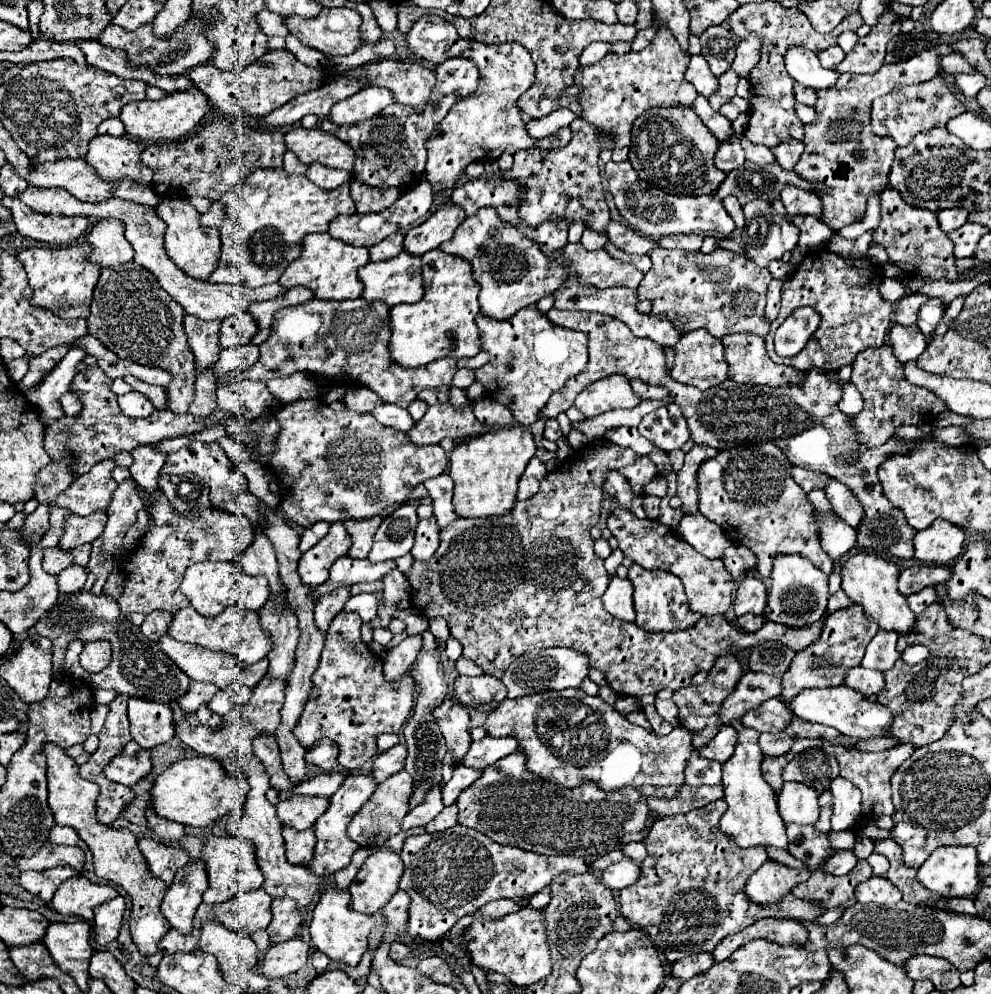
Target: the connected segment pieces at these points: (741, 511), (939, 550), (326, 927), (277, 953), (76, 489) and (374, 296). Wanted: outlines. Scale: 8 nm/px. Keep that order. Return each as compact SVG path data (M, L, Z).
M762 443L762 445L752 445L752 447L734 447L728 451L720 451L716 457L706 459L696 475L698 483L698 497L700 497L700 513L708 517L710 521L718 523L734 543L746 545L754 551L758 563L756 569L760 571L762 577L770 577L772 573L772 563L778 555L804 555L810 559L820 571L826 575L832 573L834 563L832 559L820 549L818 543L818 529L812 523L812 511L814 507L806 501L806 493L792 481L790 475L792 465L784 457L784 453L772 445L772 443Z
M934 521L924 531L916 531L916 559L922 563L950 563L962 553L964 531L948 521Z
M336 885L324 887L320 901L314 907L314 917L310 923L310 937L312 937L312 945L316 949L324 951L330 959L344 961L346 965L358 965L358 961L362 959L362 955L368 949L368 945L364 945L364 941L368 939L376 921L372 915L350 911L348 909L348 895L350 895L348 891L336 887Z
M300 939L276 943L264 953L264 957L254 967L254 971L264 977L286 977L306 965L308 951L310 945Z
M106 459L94 465L88 473L74 479L74 483L56 499L54 505L66 507L76 515L90 515L94 511L108 511L118 483L112 479L116 463Z
M402 251L400 255L386 259L386 261L378 261L378 263L368 263L364 267L360 267L358 271L360 281L364 283L364 291L362 291L362 299L366 299L368 303L372 301L382 301L386 305L398 305L398 303L416 303L422 299L422 275L420 275L420 257L414 255L406 255L406 251Z

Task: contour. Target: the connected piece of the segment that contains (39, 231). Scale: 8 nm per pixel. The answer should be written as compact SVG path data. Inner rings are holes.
M4 197L2 203L12 211L16 231L22 237L42 241L52 247L74 243L82 233L86 233L90 225L86 217L60 217L60 215L34 213L16 197Z

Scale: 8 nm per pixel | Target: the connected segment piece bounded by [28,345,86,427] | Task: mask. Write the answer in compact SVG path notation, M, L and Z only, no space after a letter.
M72 345L66 353L66 357L54 367L54 371L44 377L44 381L40 381L40 385L36 385L34 389L30 389L28 399L36 405L36 409L40 411L40 415L44 417L44 425L50 427L56 419L64 417L62 405L60 405L60 397L70 391L72 379L76 377L76 365L80 361L84 361L86 351L78 345Z

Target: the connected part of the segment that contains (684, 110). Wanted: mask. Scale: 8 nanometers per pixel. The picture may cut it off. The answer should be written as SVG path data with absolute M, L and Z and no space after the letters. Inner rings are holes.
M654 107L644 111L632 127L630 163L640 179L674 195L712 195L724 181L724 173L714 167L712 159L718 139L704 127L692 107Z

